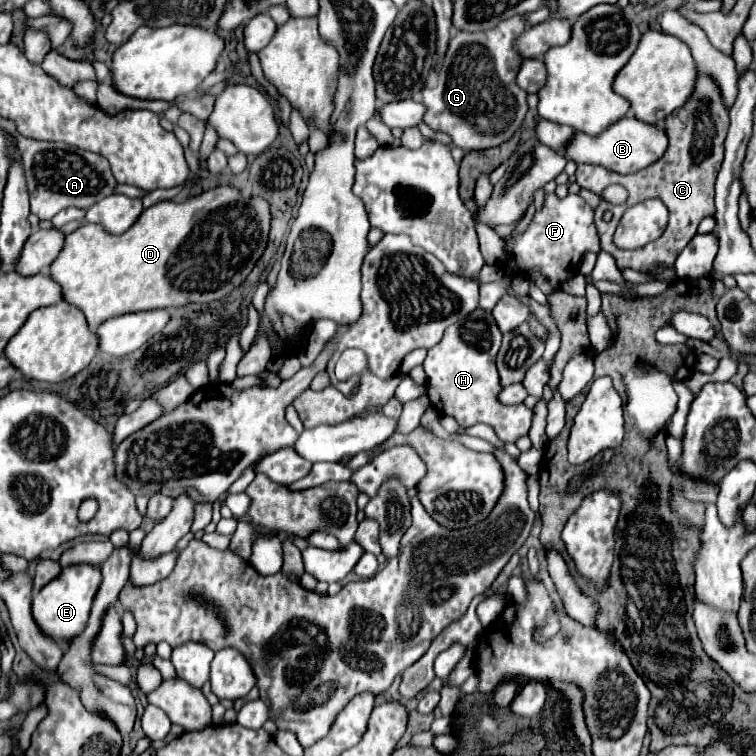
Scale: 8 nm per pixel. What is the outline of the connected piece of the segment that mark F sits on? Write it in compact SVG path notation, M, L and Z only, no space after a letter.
M556 194L546 196L544 208L534 214L528 230L518 238L506 238L508 268L520 270L522 266L536 266L552 282L554 288L560 288L566 280L578 274L580 258L584 252L598 252L600 238L594 226L594 210L576 194L558 198Z

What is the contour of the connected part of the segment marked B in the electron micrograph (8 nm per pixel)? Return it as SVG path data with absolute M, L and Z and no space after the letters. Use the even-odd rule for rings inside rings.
M624 116L618 122L614 122L612 126L608 126L604 132L600 132L598 136L588 136L588 134L576 132L568 140L568 144L560 150L560 154L566 160L572 160L576 164L596 164L596 166L604 166L618 174L632 174L632 172L638 172L644 166L650 166L652 162L656 162L656 158L660 158L660 154L664 154L664 150L666 150L666 138L664 138L664 130L660 130L660 126L644 124L632 116Z

